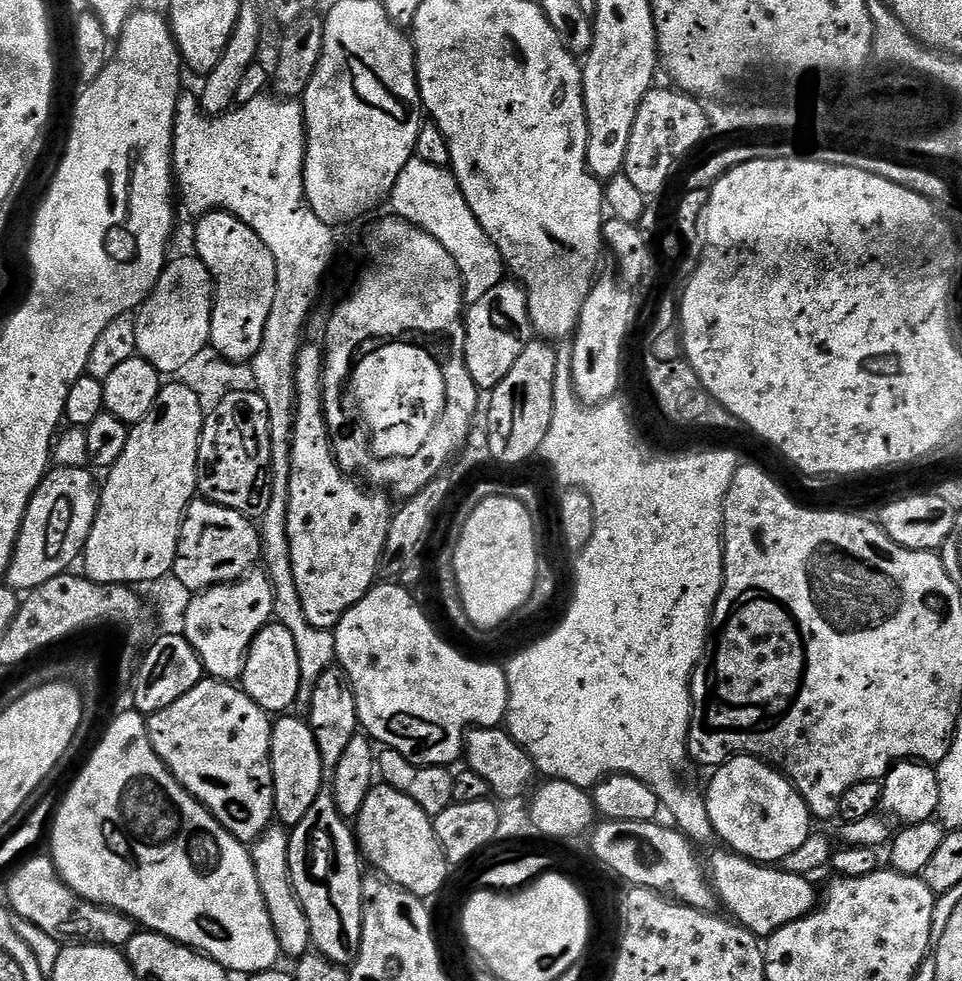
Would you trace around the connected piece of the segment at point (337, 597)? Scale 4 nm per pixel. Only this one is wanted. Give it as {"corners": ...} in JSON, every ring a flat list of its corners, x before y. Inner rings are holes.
{"corners":[[301,347,300,357,296,360,296,421,292,431,292,457,290,458,290,502,288,506,288,537,290,538,290,562,294,566,294,582,298,585,298,598,302,598,302,614,306,622,315,628,335,629,336,624,369,592,377,583,380,570,380,559,386,546,388,531,392,525,394,515,394,504,383,491,369,490,363,483,357,482,347,472,340,469,336,462,336,456,332,453,332,439,328,436,328,425,324,423,324,365,322,363,322,352,319,347]]}

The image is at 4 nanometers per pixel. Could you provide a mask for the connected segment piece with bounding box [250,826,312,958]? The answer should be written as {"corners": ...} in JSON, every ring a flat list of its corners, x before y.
{"corners":[[269,826,251,845,252,861,254,862,254,874,258,874,258,890,262,890,262,898,266,902,266,910,270,914,270,922,274,926,274,932,278,934,278,946,285,957,299,958,307,956,312,948,312,935,310,934,310,922,306,918,306,910,302,908,302,902,292,885,290,878,290,832,284,826]]}

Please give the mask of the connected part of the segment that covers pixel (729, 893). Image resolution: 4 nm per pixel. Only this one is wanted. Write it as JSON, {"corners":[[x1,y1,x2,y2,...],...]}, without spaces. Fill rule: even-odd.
{"corners":[[728,850,723,851,716,852,712,856,710,883,716,892,717,901,732,911,730,916,735,923,767,938,782,926,808,916,816,907,818,890,816,892,813,881,807,877,790,874,782,868,753,862]]}

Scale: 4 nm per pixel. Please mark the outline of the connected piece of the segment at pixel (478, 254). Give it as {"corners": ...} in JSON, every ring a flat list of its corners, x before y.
{"corners":[[415,158,406,162,406,166,402,166,402,174,398,174,398,182,394,182,391,204,396,211,393,213,399,219,408,220,414,227,433,236,446,250,446,254,450,254,460,278,465,305,478,302,482,294,500,287,506,274,500,251,486,230,482,230,478,218,474,218,474,210,470,210,460,183,448,168,430,166,430,162]]}

